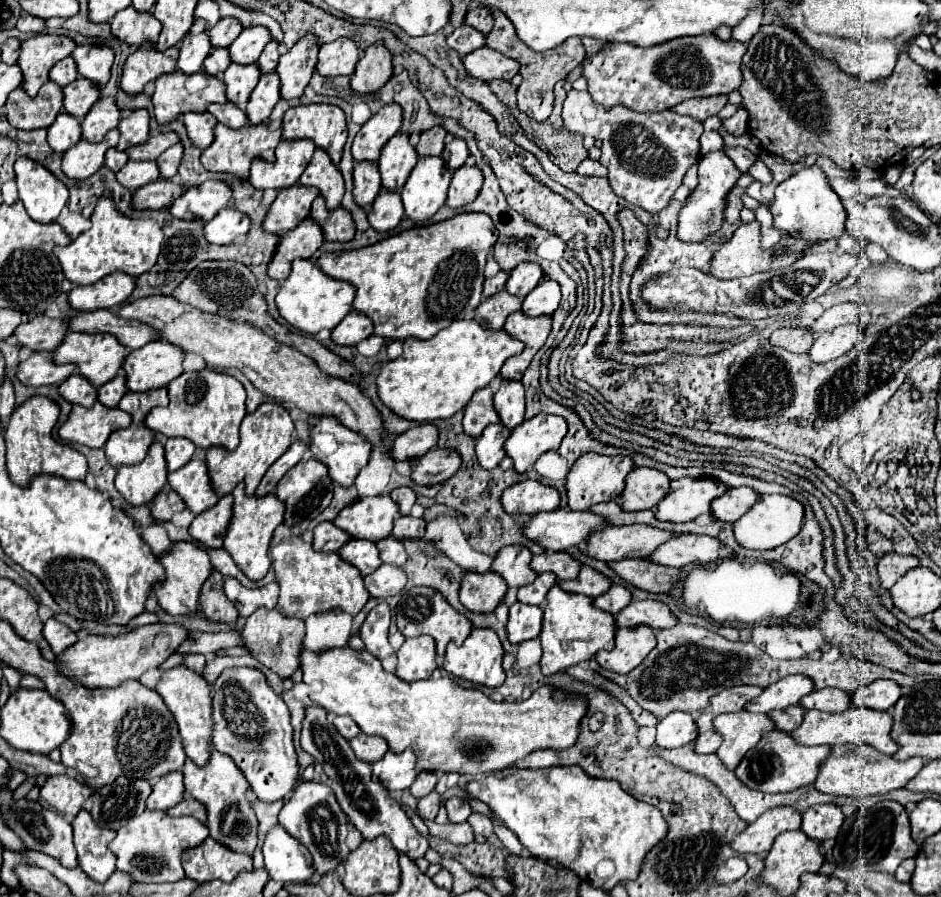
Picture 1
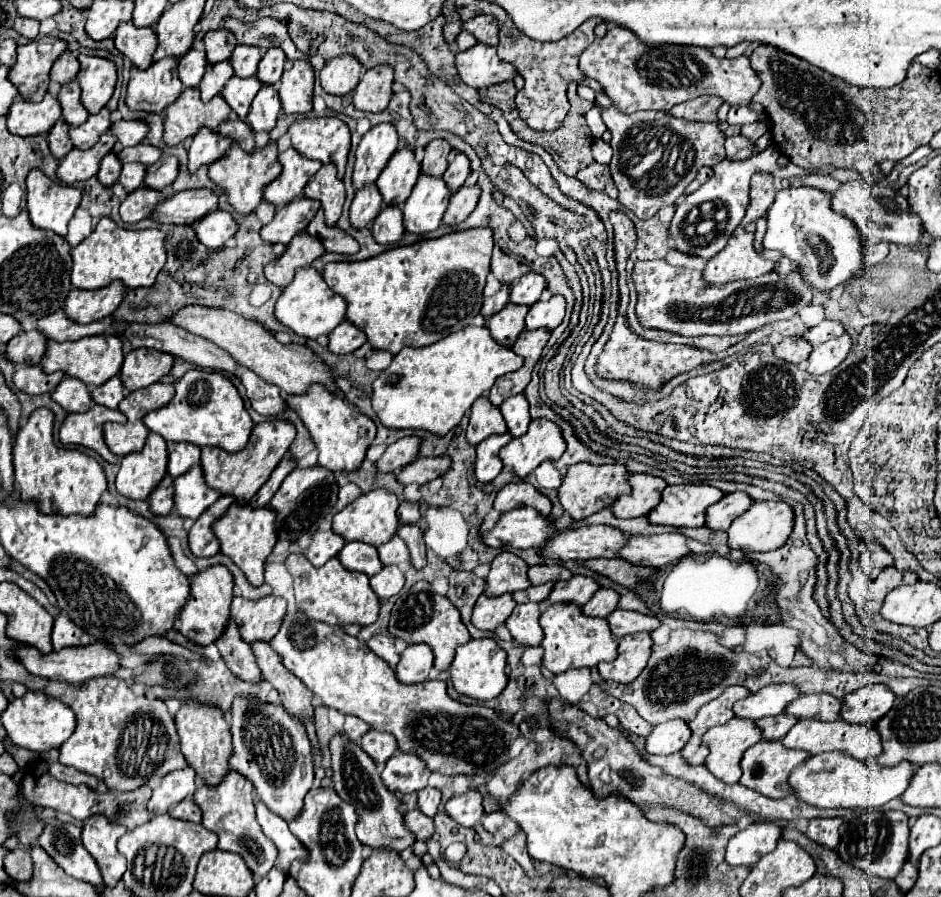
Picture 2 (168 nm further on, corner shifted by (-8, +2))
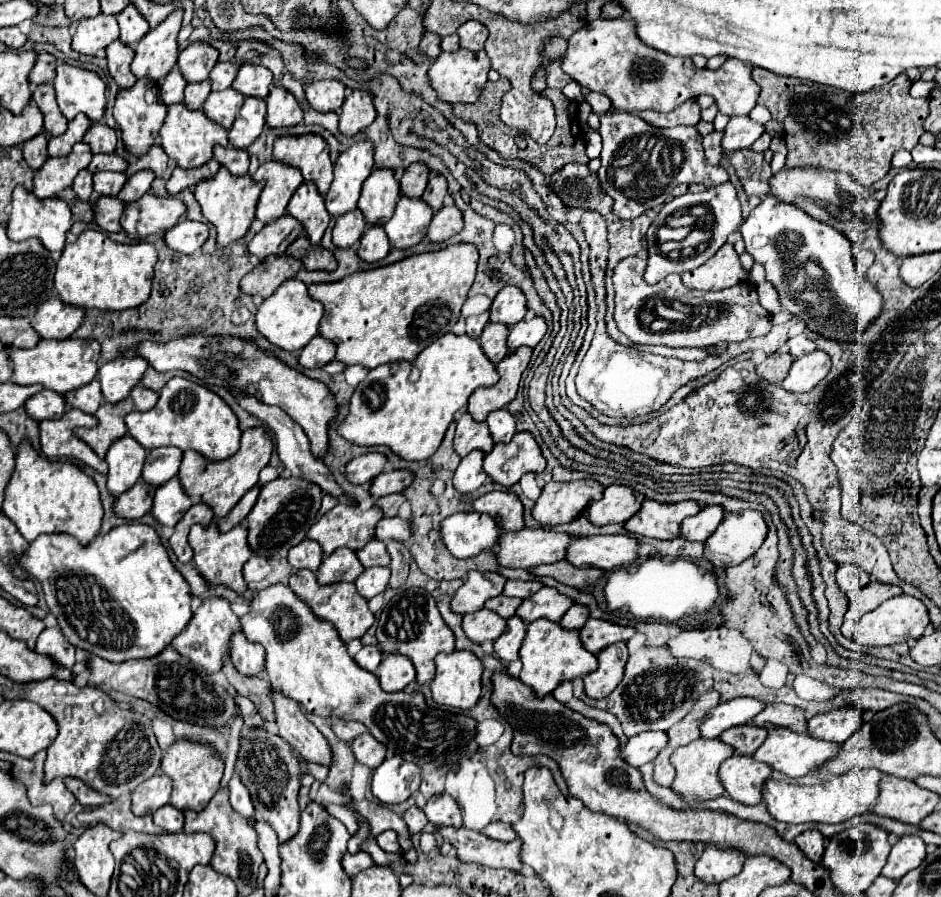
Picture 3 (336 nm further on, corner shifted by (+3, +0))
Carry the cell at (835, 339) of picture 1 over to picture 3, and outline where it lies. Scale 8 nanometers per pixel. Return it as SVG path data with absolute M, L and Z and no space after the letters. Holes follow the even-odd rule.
M812 351L796 359L782 381L782 387L792 393L812 391L830 371L830 357L824 351Z

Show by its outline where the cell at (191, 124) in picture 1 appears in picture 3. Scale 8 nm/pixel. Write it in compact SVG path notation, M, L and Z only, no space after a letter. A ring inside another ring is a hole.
M214 159L208 161L206 165L198 167L198 169L180 169L180 167L176 167L170 181L168 181L168 185L166 185L166 191L168 191L168 195L176 195L184 189L194 187L196 183L200 183L204 179L212 179L212 175L216 175L218 169L220 169L220 165Z

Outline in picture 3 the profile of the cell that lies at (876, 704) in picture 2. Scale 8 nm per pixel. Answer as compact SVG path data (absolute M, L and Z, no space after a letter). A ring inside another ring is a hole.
M842 707L828 713L820 713L808 721L806 735L812 739L844 743L860 725L860 717L862 713L854 707Z

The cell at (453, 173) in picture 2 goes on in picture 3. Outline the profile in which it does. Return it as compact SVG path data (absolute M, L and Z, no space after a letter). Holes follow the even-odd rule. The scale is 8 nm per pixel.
M432 173L430 175L430 181L428 181L428 187L422 195L422 201L426 201L434 211L440 211L442 205L444 205L444 197L448 193L448 187L446 187L446 179Z

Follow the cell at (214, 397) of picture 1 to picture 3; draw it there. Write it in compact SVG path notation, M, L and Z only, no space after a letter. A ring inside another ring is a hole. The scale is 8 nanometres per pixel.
M184 377L170 379L162 387L158 403L150 411L128 413L124 421L128 427L128 435L134 437L146 451L172 445L182 451L192 449L208 461L224 461L232 457L240 447L242 431L238 429L234 411L216 393Z

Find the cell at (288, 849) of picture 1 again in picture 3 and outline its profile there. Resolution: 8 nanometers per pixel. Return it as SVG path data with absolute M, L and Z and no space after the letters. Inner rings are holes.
M234 773L230 779L230 805L244 817L244 819L254 819L254 807L250 801L250 793L240 781L240 777Z

